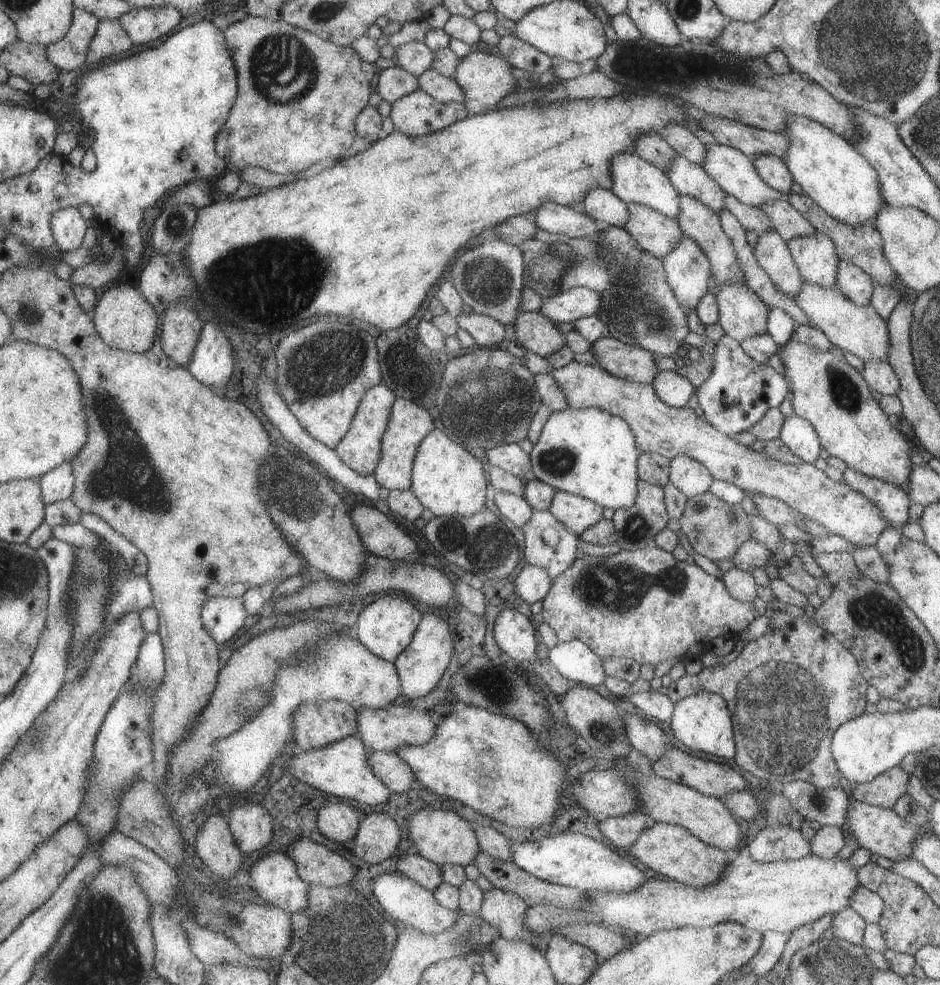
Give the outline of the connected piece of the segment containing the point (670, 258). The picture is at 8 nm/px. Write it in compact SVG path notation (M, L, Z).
M682 232L677 244L663 258L662 266L666 272L666 286L673 291L683 310L694 309L696 302L707 292L707 278L711 275L705 253Z

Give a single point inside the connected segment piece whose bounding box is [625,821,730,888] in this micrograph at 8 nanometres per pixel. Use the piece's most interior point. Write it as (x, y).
(670, 850)

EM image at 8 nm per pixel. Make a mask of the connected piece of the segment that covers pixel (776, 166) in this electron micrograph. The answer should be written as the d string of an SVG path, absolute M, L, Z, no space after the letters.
M775 155L754 156L750 159L755 172L761 177L761 180L777 192L785 193L787 196L791 193L792 175L789 174L787 167L780 158Z

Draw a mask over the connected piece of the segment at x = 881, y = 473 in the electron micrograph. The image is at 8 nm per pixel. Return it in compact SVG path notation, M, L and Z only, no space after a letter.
M796 325L790 339L778 346L779 360L785 367L784 376L789 380L793 414L810 422L817 433L820 446L827 454L836 456L845 462L847 467L886 483L904 488L908 481L910 466L908 452L913 446L905 437L887 421L887 415L871 397L870 388L866 385L859 370L849 366L843 357L842 350L831 344L829 339L817 327Z

